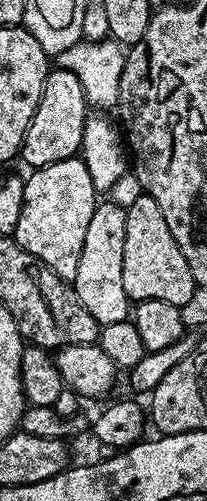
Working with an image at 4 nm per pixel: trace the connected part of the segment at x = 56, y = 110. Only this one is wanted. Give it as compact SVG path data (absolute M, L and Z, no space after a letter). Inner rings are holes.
M56 67L49 70L38 109L24 134L24 143L20 146L19 158L35 169L54 165L54 161L75 159L81 154L80 146L84 136L84 126L90 117L90 104L84 96L82 81L66 69Z

